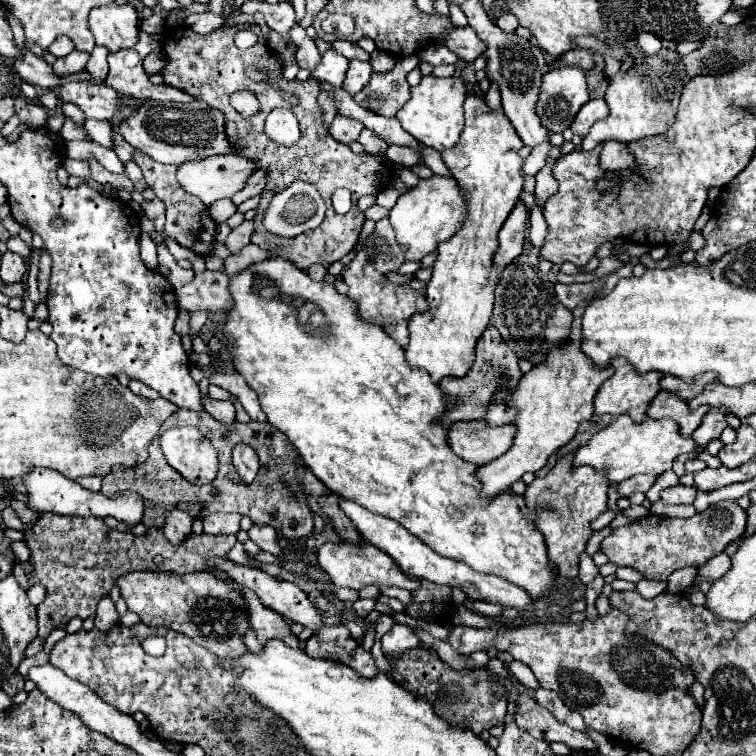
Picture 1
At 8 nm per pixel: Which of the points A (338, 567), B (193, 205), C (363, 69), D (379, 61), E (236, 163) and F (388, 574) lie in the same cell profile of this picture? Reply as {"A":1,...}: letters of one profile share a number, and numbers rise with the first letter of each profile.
{"A":1,"B":2,"C":3,"D":4,"E":5,"F":1}

